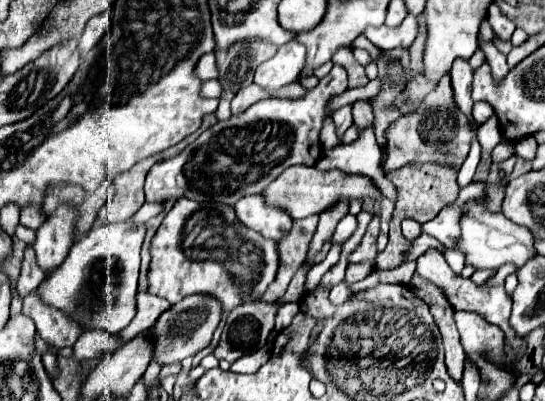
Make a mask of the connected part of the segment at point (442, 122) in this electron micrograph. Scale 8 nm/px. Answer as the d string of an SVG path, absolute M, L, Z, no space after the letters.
M448 74L442 76L438 86L422 100L422 104L414 112L400 116L388 128L386 136L388 136L388 144L386 144L384 172L398 170L410 162L422 162L422 164L432 162L432 164L442 164L460 170L462 162L470 152L470 144L474 138L470 118L462 116L462 112L458 112L458 106L454 104Z

